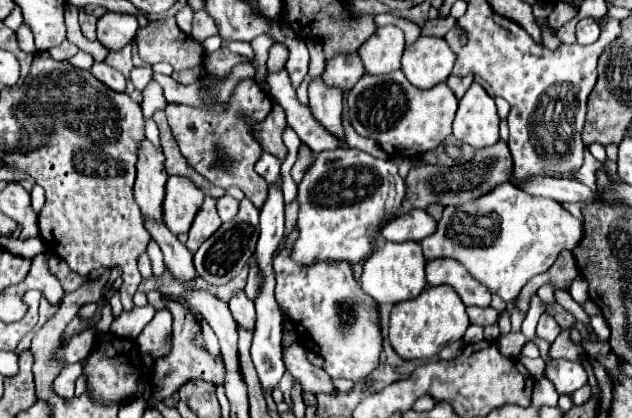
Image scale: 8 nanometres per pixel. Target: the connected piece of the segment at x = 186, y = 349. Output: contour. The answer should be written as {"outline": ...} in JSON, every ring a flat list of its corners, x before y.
{"outline":[[164,297,164,303,166,303,166,307,172,313,172,319,174,319,174,337,172,337,172,353,154,363,154,377,152,377,152,383,156,387,154,397,158,401,162,401,166,397,172,397,178,391,178,387,182,387,182,385,186,385,188,381,194,381,194,379,202,379,202,381,208,381,212,385,224,385,226,367,224,367,222,355,210,355,204,345,194,343,194,339,200,335,198,319,180,301]]}

